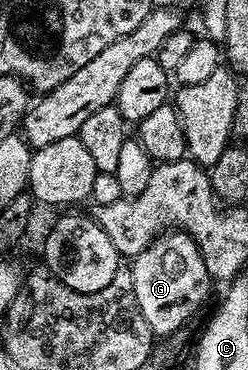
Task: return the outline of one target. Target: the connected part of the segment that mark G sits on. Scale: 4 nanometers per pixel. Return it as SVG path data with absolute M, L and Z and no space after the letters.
M185 231L165 232L147 246L137 258L131 259L134 280L134 300L138 300L140 315L153 335L167 336L183 327L187 318L208 298L210 279L196 241Z

